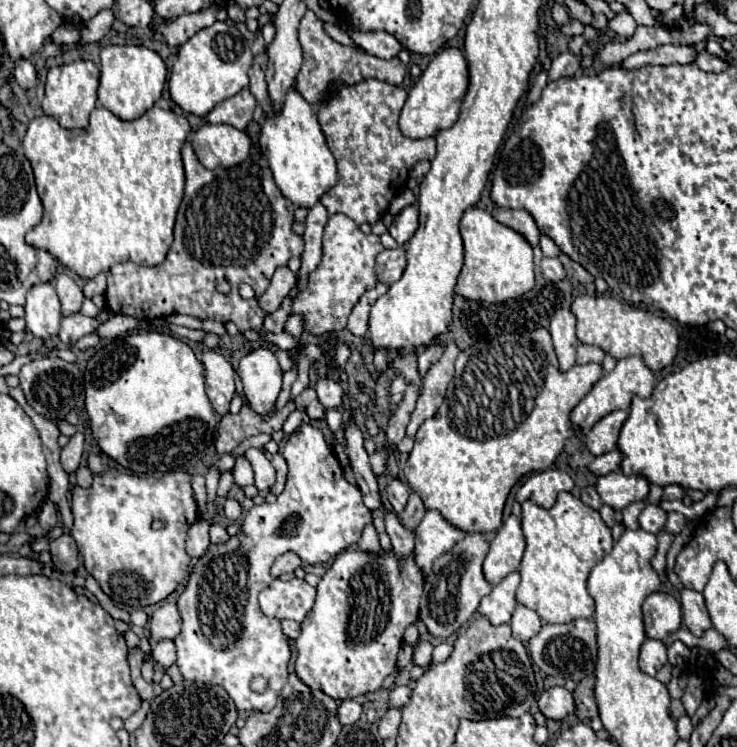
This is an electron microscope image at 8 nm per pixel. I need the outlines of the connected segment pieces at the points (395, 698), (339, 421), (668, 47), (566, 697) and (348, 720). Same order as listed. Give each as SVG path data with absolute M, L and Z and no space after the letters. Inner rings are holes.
M397 686L391 690L391 706L405 706L411 698L411 690L407 686Z
M331 408L331 410L325 412L325 420L327 420L331 432L337 432L337 430L343 428L343 414L339 410L335 410L335 408Z
M663 44L653 50L637 52L627 56L621 66L627 70L641 68L647 64L693 64L697 60L697 50L693 46L683 44Z
M553 686L545 690L539 698L539 710L549 720L563 720L569 712L573 712L573 694L567 692L563 686Z
M343 700L337 716L339 716L341 724L355 724L361 716L361 704L355 700Z

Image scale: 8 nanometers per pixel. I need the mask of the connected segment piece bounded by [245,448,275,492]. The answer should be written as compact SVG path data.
M249 448L245 452L245 458L251 462L253 472L255 472L255 486L263 492L269 492L269 488L275 484L275 468L271 466L271 462L265 458L263 450L257 448Z

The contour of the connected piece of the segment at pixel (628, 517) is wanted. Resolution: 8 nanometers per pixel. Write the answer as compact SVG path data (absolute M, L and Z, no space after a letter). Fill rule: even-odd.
M647 501L636 502L622 510L623 524L626 528L631 528L633 530L640 529L638 516L647 504Z

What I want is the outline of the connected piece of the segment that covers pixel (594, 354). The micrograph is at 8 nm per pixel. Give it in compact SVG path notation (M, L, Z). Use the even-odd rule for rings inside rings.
M579 344L577 348L577 364L587 364L587 362L603 362L605 352L597 346L587 346L587 344Z

